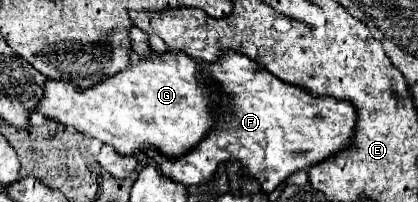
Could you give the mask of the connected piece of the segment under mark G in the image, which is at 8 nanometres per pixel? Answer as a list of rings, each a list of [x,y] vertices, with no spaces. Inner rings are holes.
[[[150,50],[148,58],[140,58],[138,62],[130,64],[122,72],[104,78],[96,86],[90,88],[78,88],[72,82],[64,80],[46,80],[44,82],[44,96],[36,104],[36,112],[44,114],[46,118],[52,118],[60,124],[68,124],[76,128],[84,136],[98,138],[104,144],[110,144],[116,148],[116,152],[132,152],[138,154],[140,148],[154,146],[166,156],[182,156],[192,146],[196,146],[202,136],[206,136],[214,126],[214,106],[216,92],[210,90],[206,82],[202,82],[200,64],[186,56],[184,52],[164,52],[156,54]]]

